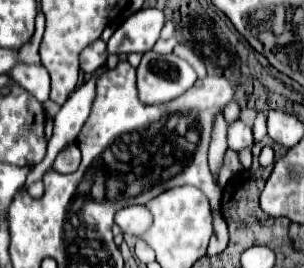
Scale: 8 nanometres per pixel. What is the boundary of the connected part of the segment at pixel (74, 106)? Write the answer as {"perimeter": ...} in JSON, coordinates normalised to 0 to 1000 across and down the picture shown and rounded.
{"perimeter":[[[293,295],[273,310],[266,332],[253,332],[201,399],[201,414],[181,437],[174,511],[155,537],[151,582],[135,608],[118,616],[89,657],[79,701],[92,701],[112,679],[141,664],[141,653],[168,627],[188,571],[220,541],[227,526],[247,526],[253,496],[266,489],[266,466],[280,451],[280,429],[293,429],[299,377],[313,354],[313,295]]]}

